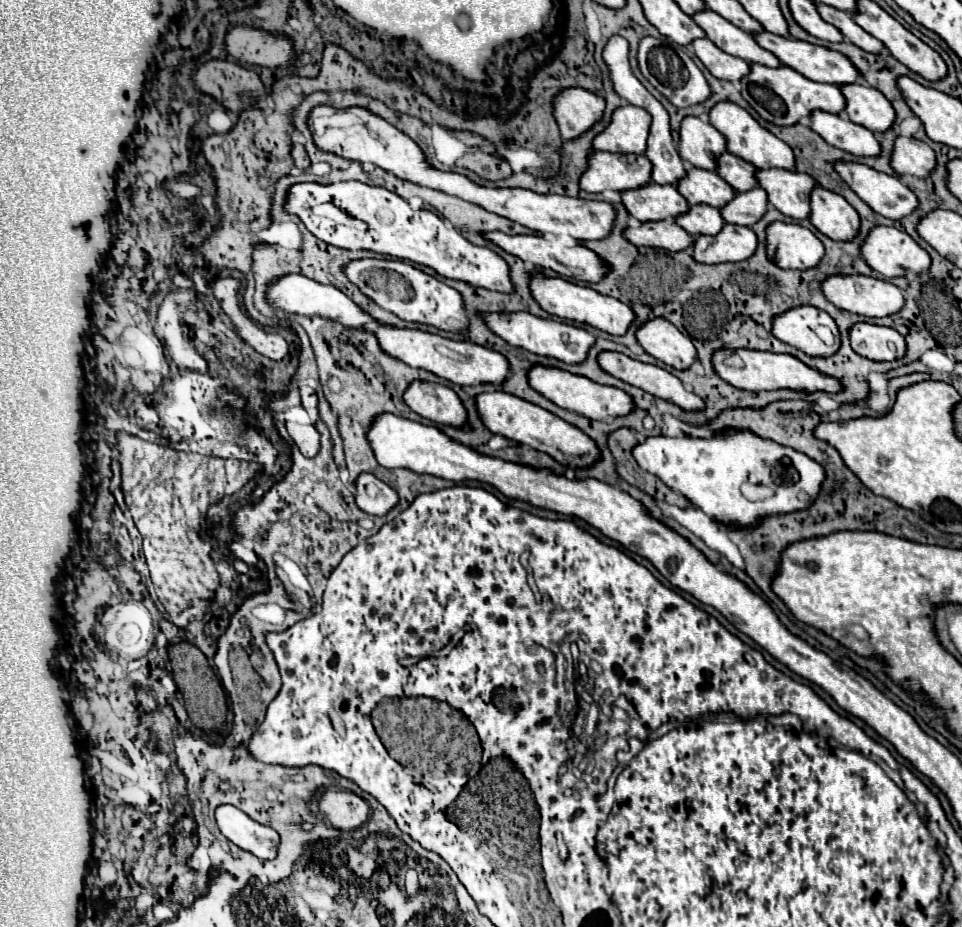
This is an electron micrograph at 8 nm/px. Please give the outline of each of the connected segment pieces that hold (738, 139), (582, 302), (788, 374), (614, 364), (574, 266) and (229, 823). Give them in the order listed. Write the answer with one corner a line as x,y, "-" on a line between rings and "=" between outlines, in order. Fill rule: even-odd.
720,102
710,110
710,124
726,136
730,154
754,164
760,170
784,168
784,170
796,172
796,160
794,160
792,148
786,142
782,142
780,138
776,138
774,134
770,134
766,128
762,128
744,108
736,106
732,102
=
534,274
532,282
530,282
532,294
536,298
536,302
542,306
542,310
546,310
548,314
560,316
564,320
574,320
574,322
582,322
588,324
592,328
598,328
602,332
608,332
612,336
624,336
630,328
630,322
634,320
634,310
610,296
602,296
596,290
592,290
590,286
580,286
574,282
566,282
562,278
546,278
542,274
=
718,350
712,358
716,374
726,380
728,384
742,388
742,390
796,390
796,392
828,392
828,394
838,394
842,392
842,384
840,380
826,376
810,366
806,366
804,362
800,362
798,358
790,356
790,354
774,354
774,352
762,352
762,350
=
602,352
598,356
598,364
604,368
604,372
608,372
608,374
624,380
626,384
632,384
656,398
668,400
686,412
696,412
696,410
706,408
702,398
684,390
682,382
660,366
632,360
620,352
=
488,232
484,234
488,240
492,240
494,244
498,244
502,250
506,250
508,254
514,254
518,258
522,258
526,264
534,264
540,268
550,268
560,276
568,276
568,278
576,278
580,282
588,282
588,284
596,284
602,278
608,276
610,272
610,264
604,262
596,252
588,250
582,244
564,244
564,242
556,242
556,240
546,240
544,236
510,236
510,234
502,234
502,232
=
226,804
216,808
216,822
222,834
232,840
238,848
252,852
262,860
274,860
280,836
270,826
262,826
246,816
242,810

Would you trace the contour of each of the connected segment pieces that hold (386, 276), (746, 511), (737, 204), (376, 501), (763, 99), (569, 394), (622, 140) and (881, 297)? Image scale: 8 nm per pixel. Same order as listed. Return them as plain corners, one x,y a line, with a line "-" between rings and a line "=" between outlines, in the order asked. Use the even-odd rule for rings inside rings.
376,258
354,260
346,266
346,276
378,306
382,306
384,310
396,314
406,322
426,324
446,332
468,334
470,320
466,316
460,292
436,280
434,276
424,274
422,270
410,266
404,260
376,260
=
748,430
730,432
730,436
724,440
720,436
708,440
654,436
634,448
634,458
668,488
688,498
692,506
702,510
710,520
740,530
756,528
768,516
802,512
804,508
810,508
826,480
824,466
820,466
816,460
772,440
762,440
-
744,482
768,486
772,488
774,496
760,502
750,502
740,492
=
762,188
738,192
720,212
726,222
738,226
754,226
768,210
768,194
=
362,474
356,482
356,504
368,514
386,514
398,502
398,494
372,474
=
752,64
752,72
740,84
742,84
744,100
760,114
760,118
764,118
774,126
798,124
802,118
810,118
814,110
840,114
846,108
846,100
840,86
808,80
788,66
766,68
760,64
=
534,366
528,372
528,380
530,380
530,386
536,392
546,396
548,400
558,404
560,408
582,414
582,416
586,416
590,420
612,420
616,416
628,416
636,408
634,400
624,390
618,390
614,386
602,386
602,384
596,384
596,382
584,378
584,376
574,376
574,374
558,370
558,368
=
622,106
612,114
610,126
594,138
594,146
604,152
644,154
652,116
638,106
=
830,276
822,290
832,304
860,316
882,318
904,308
904,292
898,286
870,276

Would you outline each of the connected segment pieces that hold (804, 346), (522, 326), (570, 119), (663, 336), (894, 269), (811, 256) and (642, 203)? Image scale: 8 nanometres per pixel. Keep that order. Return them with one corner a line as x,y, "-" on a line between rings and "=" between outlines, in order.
814,306
792,308
774,318
772,334
814,358
834,356
840,348
838,326
826,312
=
512,312
512,314
484,314
484,320
488,328
498,334
502,340
506,340
510,346
524,348
536,356
548,356
562,360
566,364
582,364
588,356
590,346
596,342
592,334
588,334
582,328
556,322
556,320
544,320
538,316
532,316
530,312
=
582,88
562,90
554,100
554,116
564,140
576,140
604,116
606,102
=
664,318
646,322
636,336
648,354
676,370
688,370
698,360
692,340
=
892,226
872,228
862,246
862,256
886,278
906,276
908,272
922,274
932,264
928,252
920,244
=
774,222
766,230
768,258
780,268
810,270
824,258
824,244
804,226
=
648,184
638,190
622,192
622,202
628,212
640,222
674,220
690,208
690,204
684,200
684,196
680,196
674,186
660,184

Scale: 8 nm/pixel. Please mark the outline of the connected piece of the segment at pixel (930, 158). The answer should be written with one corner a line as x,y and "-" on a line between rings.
900,136
892,154
892,168
902,176
928,178
936,168
936,154
928,144

